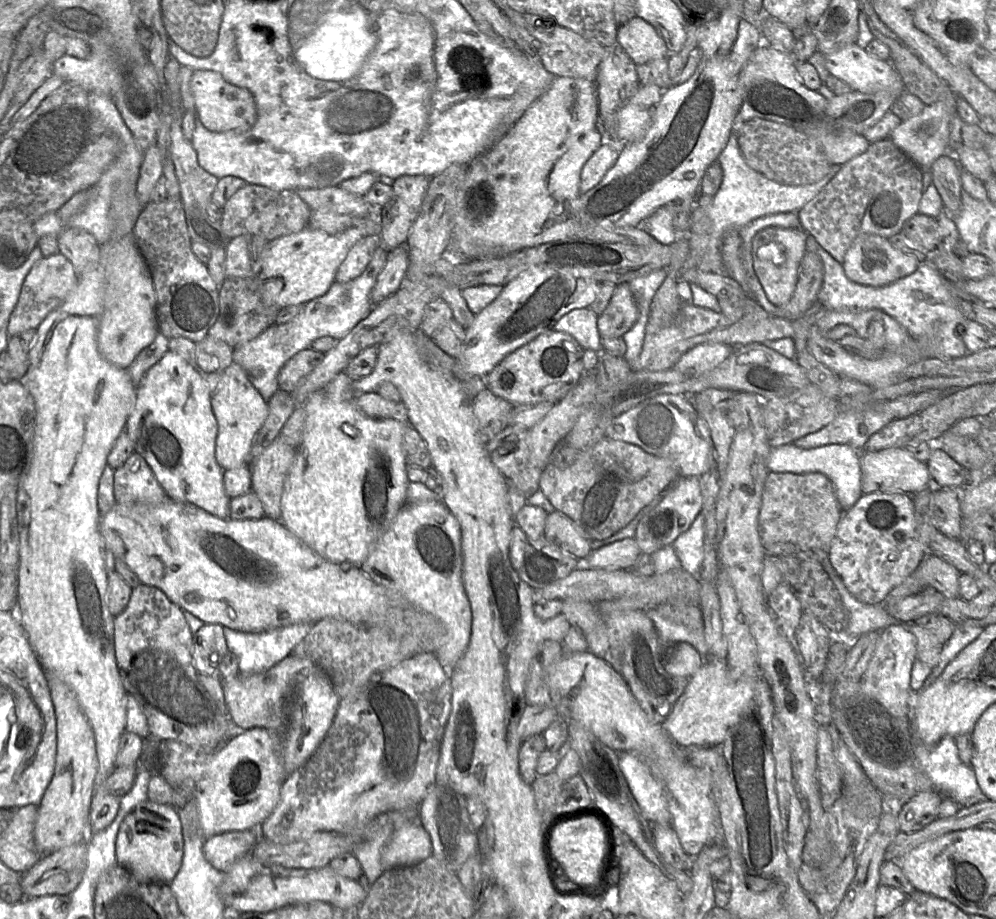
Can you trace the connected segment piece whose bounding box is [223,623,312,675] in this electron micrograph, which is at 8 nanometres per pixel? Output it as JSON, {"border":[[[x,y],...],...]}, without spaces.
{"border":[[[298,623],[260,633],[247,633],[223,628],[228,650],[238,657],[240,675],[266,671],[292,654],[295,646],[309,633],[312,624]]]}

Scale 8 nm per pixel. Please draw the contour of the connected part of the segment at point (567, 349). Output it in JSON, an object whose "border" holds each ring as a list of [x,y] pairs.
{"border":[[[547,330],[529,343],[508,354],[484,378],[486,388],[515,405],[558,403],[584,375],[584,348],[568,333]]]}

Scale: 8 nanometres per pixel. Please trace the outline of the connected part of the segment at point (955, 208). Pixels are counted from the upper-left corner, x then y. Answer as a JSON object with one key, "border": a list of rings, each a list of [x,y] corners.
{"border":[[[943,154],[934,161],[928,172],[945,208],[954,216],[961,208],[960,165],[951,154]]]}

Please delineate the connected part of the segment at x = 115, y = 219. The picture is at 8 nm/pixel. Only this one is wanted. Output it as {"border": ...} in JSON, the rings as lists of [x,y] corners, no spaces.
{"border":[[[89,94],[89,106],[99,120],[117,137],[120,137],[123,142],[123,150],[99,181],[93,187],[85,190],[90,192],[86,206],[68,221],[66,226],[88,231],[100,245],[103,245],[115,236],[132,236],[138,216],[143,209],[137,199],[136,188],[144,152],[124,124],[111,96]]]}

